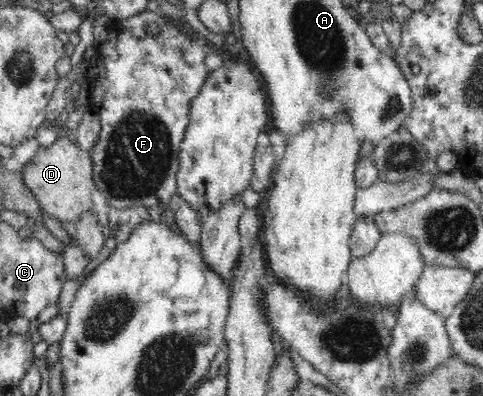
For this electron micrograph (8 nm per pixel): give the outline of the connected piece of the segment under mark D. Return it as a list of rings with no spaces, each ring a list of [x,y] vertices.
[[[58,135],[49,147],[39,146],[33,159],[21,169],[24,183],[33,192],[43,211],[69,229],[85,211],[94,211],[93,191],[97,191],[91,154],[73,143],[68,136]]]

